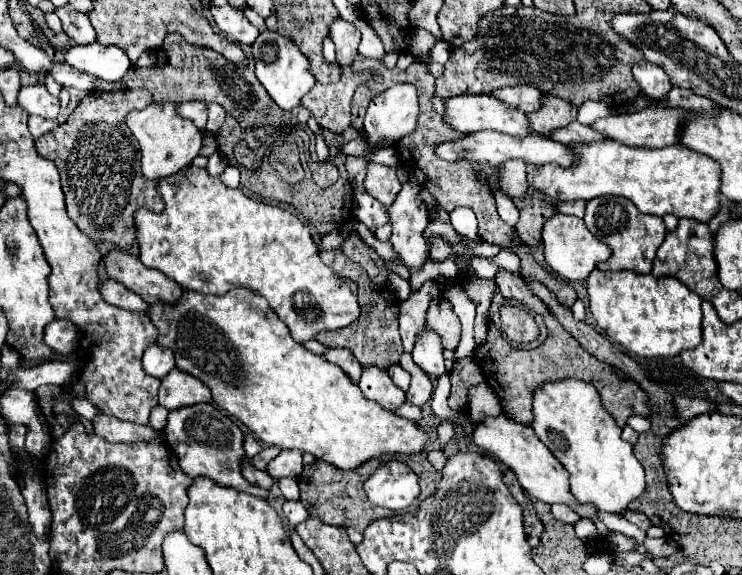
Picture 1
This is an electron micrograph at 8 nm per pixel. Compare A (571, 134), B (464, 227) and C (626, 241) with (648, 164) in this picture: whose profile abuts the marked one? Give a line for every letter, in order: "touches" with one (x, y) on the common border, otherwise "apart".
A: touches (584, 142)
B: apart
C: touches (630, 201)

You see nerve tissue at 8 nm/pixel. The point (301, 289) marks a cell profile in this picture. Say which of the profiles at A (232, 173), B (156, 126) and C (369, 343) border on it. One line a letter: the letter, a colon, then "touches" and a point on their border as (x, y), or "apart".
A: touches (226, 184)
B: touches (174, 173)
C: touches (357, 295)

